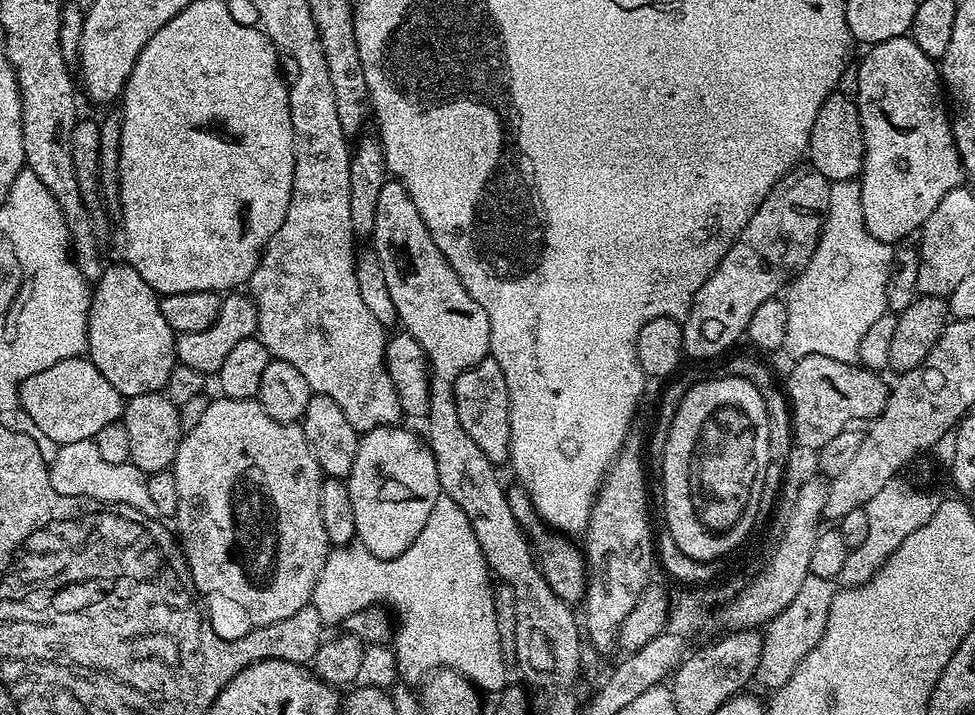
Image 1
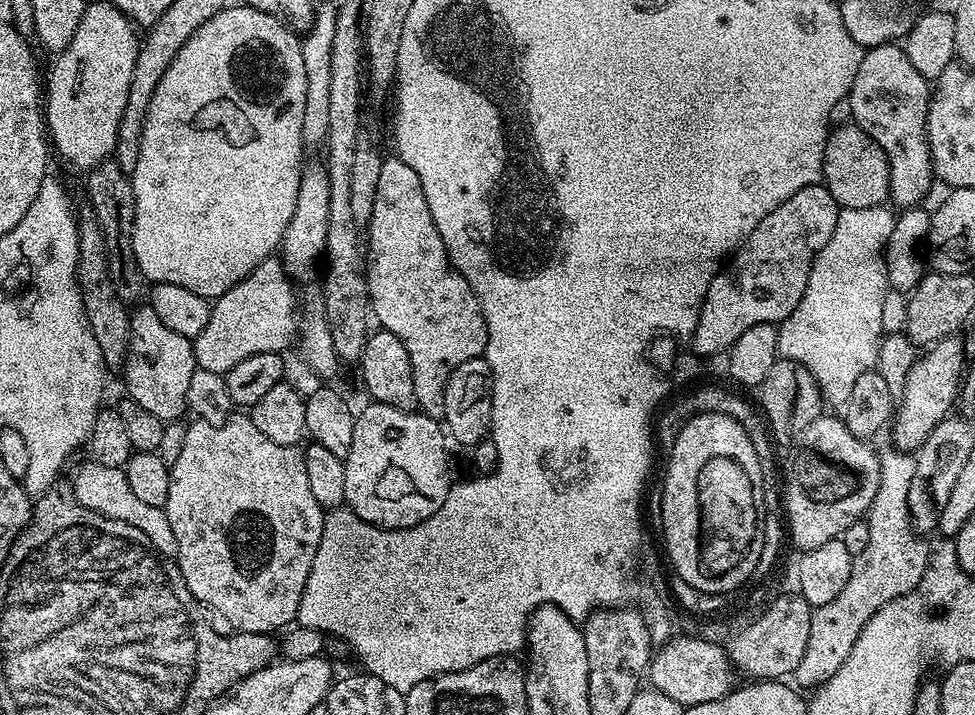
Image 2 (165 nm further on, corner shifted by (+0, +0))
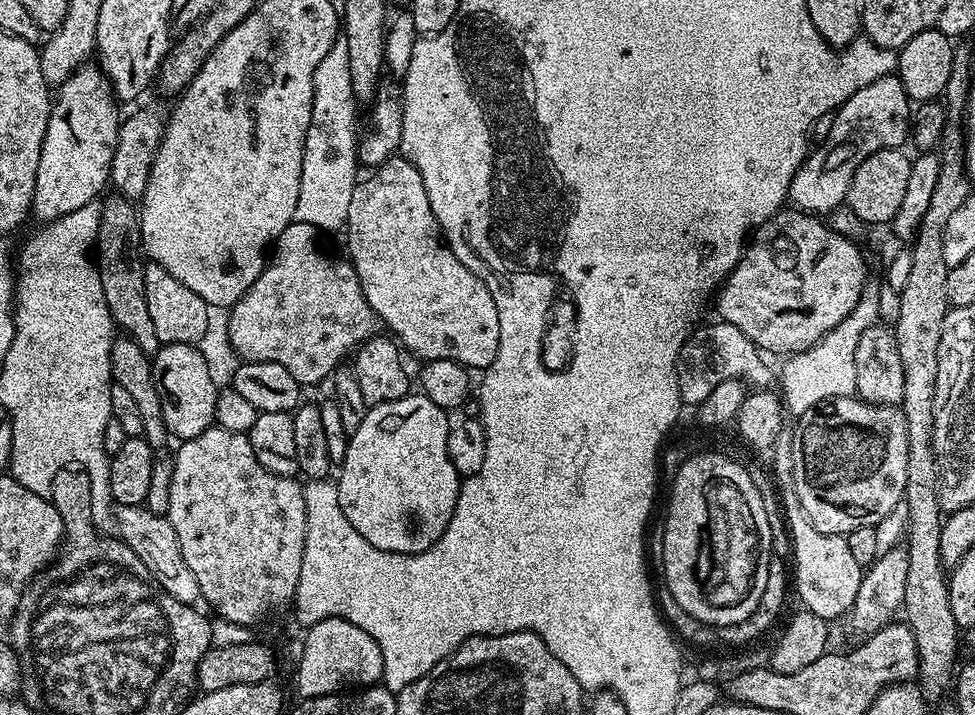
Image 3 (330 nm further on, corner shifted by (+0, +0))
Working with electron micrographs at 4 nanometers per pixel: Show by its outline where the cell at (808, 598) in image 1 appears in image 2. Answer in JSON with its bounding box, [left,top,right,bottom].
[794,450,930,690]

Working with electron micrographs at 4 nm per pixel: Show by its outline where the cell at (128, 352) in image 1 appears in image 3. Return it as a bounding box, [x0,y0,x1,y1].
[151,344,218,442]

